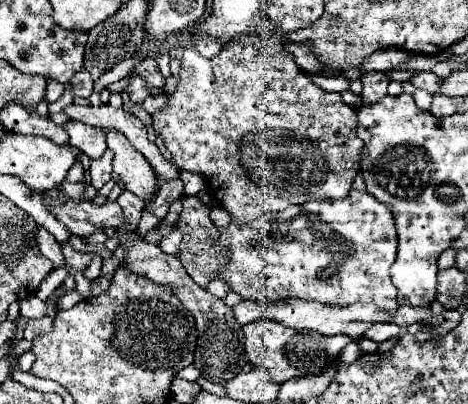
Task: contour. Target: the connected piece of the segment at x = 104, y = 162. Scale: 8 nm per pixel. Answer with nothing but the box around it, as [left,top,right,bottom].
[91,149,113,187]

